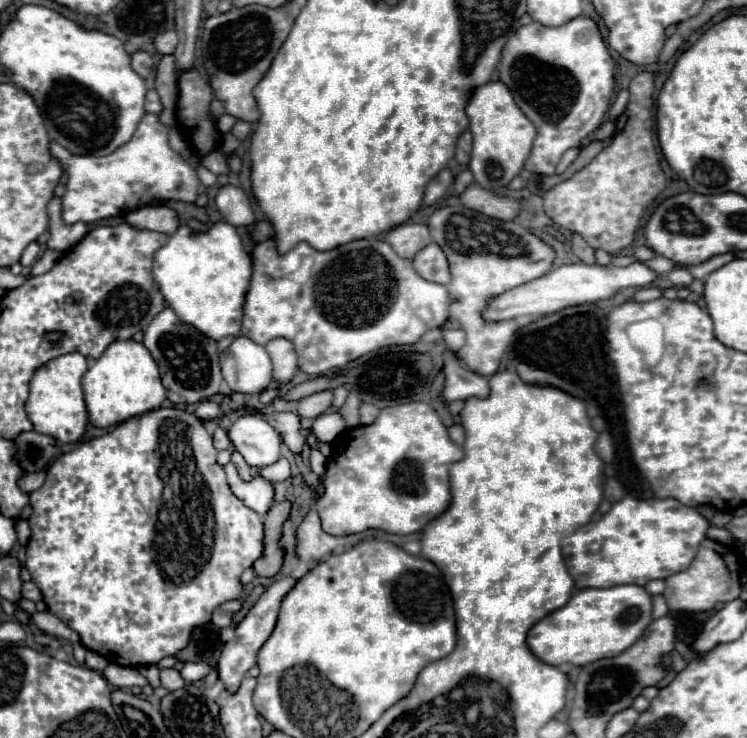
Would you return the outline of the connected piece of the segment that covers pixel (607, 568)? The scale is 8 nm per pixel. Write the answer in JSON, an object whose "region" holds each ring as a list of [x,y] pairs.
{"region":[[[626,496],[620,502],[612,504],[612,510],[608,510],[598,522],[588,522],[586,526],[578,528],[572,536],[568,536],[562,544],[562,556],[578,588],[610,588],[616,584],[644,586],[650,580],[668,578],[688,568],[698,552],[700,542],[706,538],[708,528],[710,522],[700,512],[680,504],[676,498],[638,500]]]}

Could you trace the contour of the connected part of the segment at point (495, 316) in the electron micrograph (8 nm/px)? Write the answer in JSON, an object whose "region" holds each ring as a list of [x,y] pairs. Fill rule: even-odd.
{"region":[[[632,262],[628,266],[598,266],[598,264],[568,264],[558,266],[548,272],[548,276],[542,276],[540,280],[532,280],[520,288],[504,292],[504,296],[498,296],[492,300],[490,308],[484,312],[486,320],[510,320],[510,318],[534,318],[534,316],[546,316],[560,312],[570,306],[580,304],[594,304],[600,300],[608,300],[616,296],[624,288],[646,288],[652,286],[658,278],[658,272],[654,272],[644,262]]]}

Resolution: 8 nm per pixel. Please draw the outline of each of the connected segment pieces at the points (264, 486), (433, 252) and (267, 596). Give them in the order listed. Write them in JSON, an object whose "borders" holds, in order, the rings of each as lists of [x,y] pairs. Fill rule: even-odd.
{"borders":[[[[228,462],[224,470],[226,470],[228,486],[232,488],[234,496],[240,498],[248,508],[258,512],[260,516],[266,516],[266,512],[274,504],[274,484],[262,476],[254,476],[248,482],[242,480],[232,462]]],[[[430,242],[424,250],[420,250],[414,258],[414,268],[416,272],[438,284],[450,284],[450,270],[448,270],[448,260],[442,252],[442,248],[436,242]]],[[[278,576],[268,588],[266,592],[260,596],[260,600],[250,608],[248,616],[236,626],[236,634],[232,640],[228,640],[224,644],[222,656],[218,660],[218,676],[224,684],[224,688],[228,688],[230,692],[236,692],[236,688],[240,686],[240,680],[244,678],[244,674],[256,664],[256,654],[262,648],[262,644],[270,638],[274,626],[276,626],[276,618],[278,618],[278,610],[280,610],[280,602],[284,600],[284,596],[294,588],[296,578],[292,576]]]]}

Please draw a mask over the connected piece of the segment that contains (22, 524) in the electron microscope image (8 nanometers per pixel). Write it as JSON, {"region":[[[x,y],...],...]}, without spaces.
{"region":[[[17,517],[16,532],[18,542],[22,544],[22,546],[26,546],[28,544],[28,538],[30,538],[30,526],[28,526],[28,520],[22,520],[22,518]]]}

